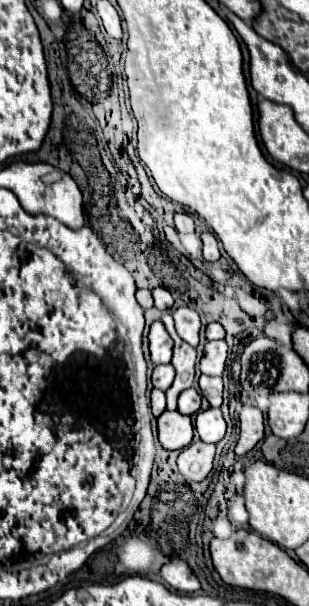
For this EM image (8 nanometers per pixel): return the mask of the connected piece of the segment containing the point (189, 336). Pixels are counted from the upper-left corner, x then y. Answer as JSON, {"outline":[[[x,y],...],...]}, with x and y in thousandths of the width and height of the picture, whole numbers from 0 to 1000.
{"outline":[[[589,505],[557,512],[563,531],[570,531],[570,548],[589,561],[602,561],[615,571],[641,571],[641,548],[647,548],[647,521],[634,512]]]}

